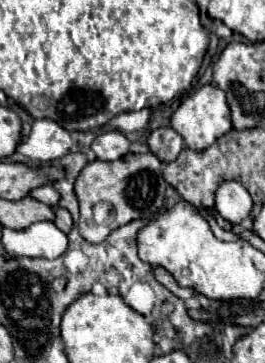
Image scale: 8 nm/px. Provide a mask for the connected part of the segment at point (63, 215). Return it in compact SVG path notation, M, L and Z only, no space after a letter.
M53 206L53 212L55 212L53 224L55 224L59 230L63 230L63 232L67 234L67 232L71 230L71 226L73 226L73 220L71 220L69 210L65 210L65 208L61 208L61 206Z

